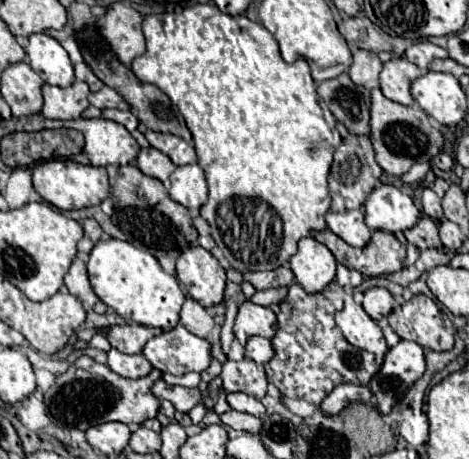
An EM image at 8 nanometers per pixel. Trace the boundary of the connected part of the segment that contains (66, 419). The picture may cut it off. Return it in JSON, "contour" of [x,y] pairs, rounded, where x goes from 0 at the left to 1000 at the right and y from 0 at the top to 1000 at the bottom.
{"contour":[[[177,773],[168,778],[96,856],[96,882],[104,891],[109,917],[122,930],[164,930],[173,939],[215,926],[228,917],[254,917],[267,926],[301,926],[313,913],[326,913],[343,882],[339,869],[322,856],[330,830],[343,826],[343,808],[326,804],[313,821],[301,826],[267,826],[241,813],[228,795],[207,791],[203,782]]]}

